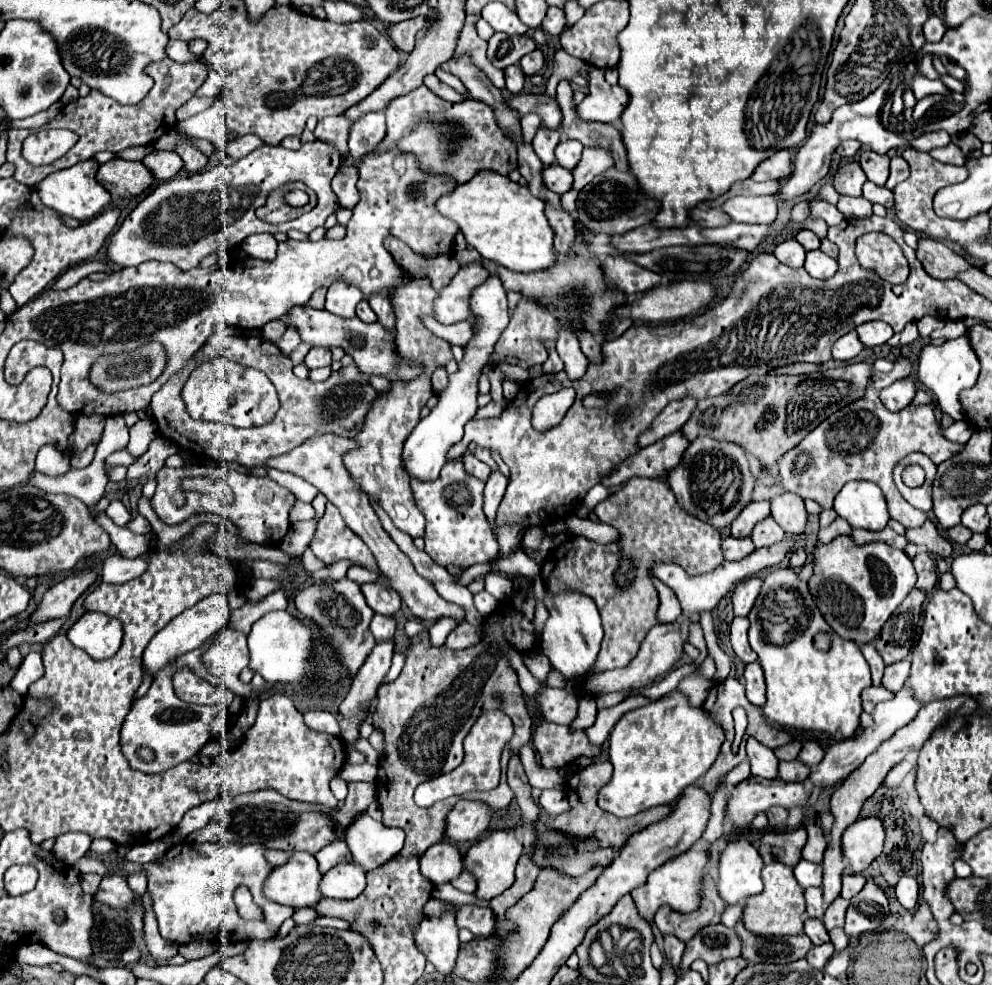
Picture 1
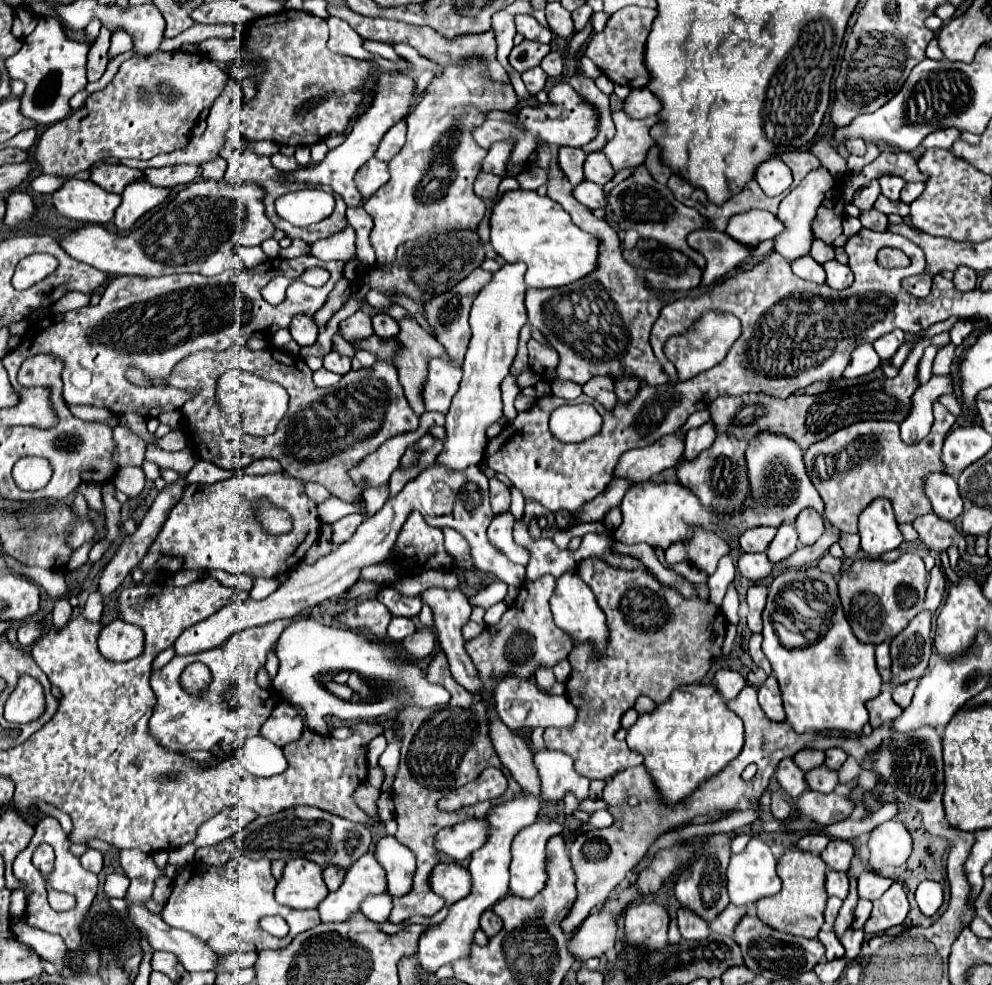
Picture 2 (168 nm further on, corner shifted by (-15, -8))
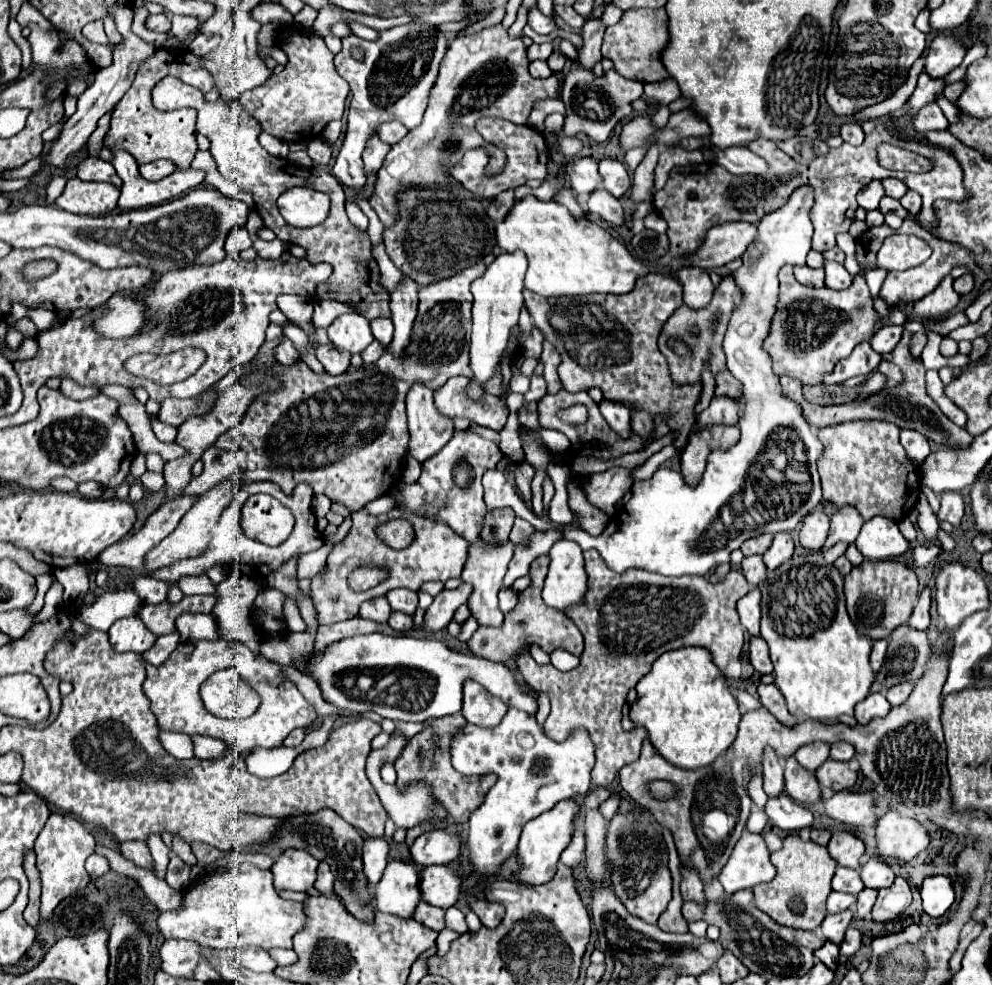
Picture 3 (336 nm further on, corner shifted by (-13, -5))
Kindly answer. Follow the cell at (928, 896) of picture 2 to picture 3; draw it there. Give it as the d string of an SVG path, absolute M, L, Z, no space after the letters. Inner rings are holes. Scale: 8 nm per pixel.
M947 875L927 877L921 887L921 899L923 899L923 911L929 917L941 917L955 901L951 879Z

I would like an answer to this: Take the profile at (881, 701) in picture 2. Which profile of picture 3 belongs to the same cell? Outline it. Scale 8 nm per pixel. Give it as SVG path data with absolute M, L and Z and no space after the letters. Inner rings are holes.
M871 693L867 699L863 699L857 709L855 709L855 719L859 725L869 723L875 717L885 717L889 713L891 705L889 701L883 697L883 693Z

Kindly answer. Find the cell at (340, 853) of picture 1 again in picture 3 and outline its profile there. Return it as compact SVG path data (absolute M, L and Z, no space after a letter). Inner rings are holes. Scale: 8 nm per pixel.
M321 861L321 863L319 863L315 889L317 889L319 893L333 893L333 873L331 873L329 865L325 865L325 861Z

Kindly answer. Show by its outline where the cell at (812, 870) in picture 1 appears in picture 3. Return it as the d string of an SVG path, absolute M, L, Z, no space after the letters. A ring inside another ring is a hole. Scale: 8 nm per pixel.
M839 867L835 877L833 877L833 891L843 891L843 893L851 893L857 895L865 889L859 871L855 869L847 869L847 867Z

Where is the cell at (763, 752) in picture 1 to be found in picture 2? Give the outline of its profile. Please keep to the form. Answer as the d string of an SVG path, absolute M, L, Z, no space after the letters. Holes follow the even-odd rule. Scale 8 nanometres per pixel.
M791 758L779 762L779 766L775 770L775 778L777 778L779 788L783 790L783 794L787 798L799 798L799 794L803 790L807 790L805 772L799 770Z

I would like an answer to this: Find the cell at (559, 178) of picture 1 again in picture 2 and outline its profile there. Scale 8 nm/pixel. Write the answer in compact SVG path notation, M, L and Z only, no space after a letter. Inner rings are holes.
M583 180L581 184L577 184L573 188L573 196L575 196L575 200L579 200L587 208L603 208L605 206L603 188L593 182L587 182L587 180Z

